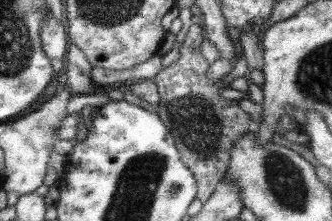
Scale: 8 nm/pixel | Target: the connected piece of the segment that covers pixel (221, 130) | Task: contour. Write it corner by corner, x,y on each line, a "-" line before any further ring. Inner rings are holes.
191,24
183,42
179,45
179,57
169,66
161,68
153,81
159,95
159,102
156,105
157,116
173,137
182,164
195,180
197,186
195,199
203,204
224,179
233,143
239,137
243,137
243,133
253,131
255,125
235,101
225,100
219,96
219,89
227,88
229,84
223,87
221,77
218,80
207,78
209,62
201,56
202,40
200,24

